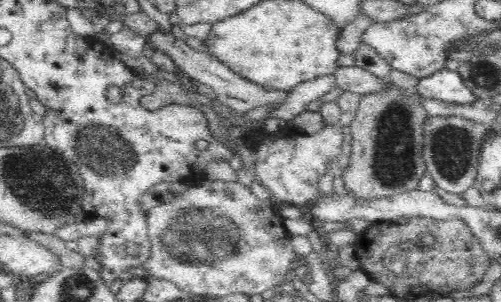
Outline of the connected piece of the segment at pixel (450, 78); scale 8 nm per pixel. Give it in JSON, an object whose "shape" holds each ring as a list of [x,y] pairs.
{"shape":[[[443,69],[429,78],[421,78],[416,88],[422,99],[432,99],[452,106],[475,105],[481,100],[471,91],[459,76],[459,73]]]}

